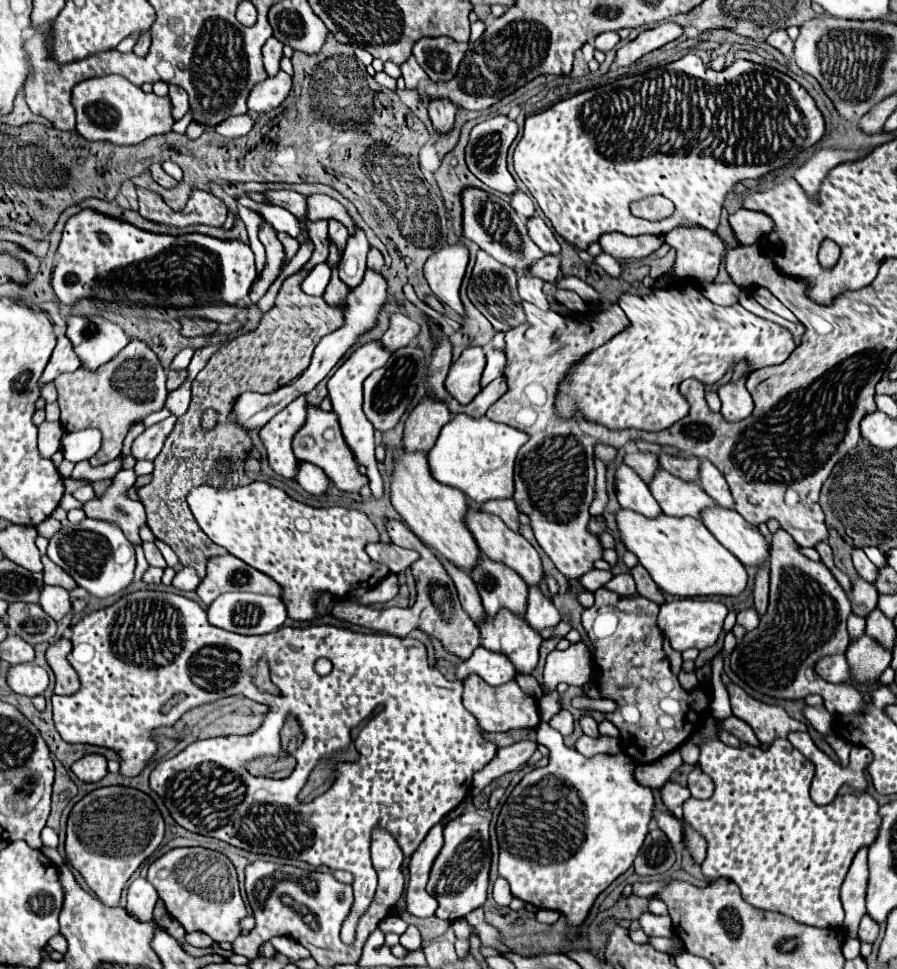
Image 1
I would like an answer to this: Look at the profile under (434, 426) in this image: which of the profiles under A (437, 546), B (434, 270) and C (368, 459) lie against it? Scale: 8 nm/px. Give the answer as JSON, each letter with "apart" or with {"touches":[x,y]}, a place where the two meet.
{"A":{"touches":[414,451]},"B":"apart","C":"apart"}

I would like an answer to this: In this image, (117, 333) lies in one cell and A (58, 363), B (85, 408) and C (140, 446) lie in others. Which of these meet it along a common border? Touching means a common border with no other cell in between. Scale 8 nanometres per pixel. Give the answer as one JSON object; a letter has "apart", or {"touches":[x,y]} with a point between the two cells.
{"A":{"touches":[73,348]},"B":{"touches":[107,362]},"C":"apart"}

